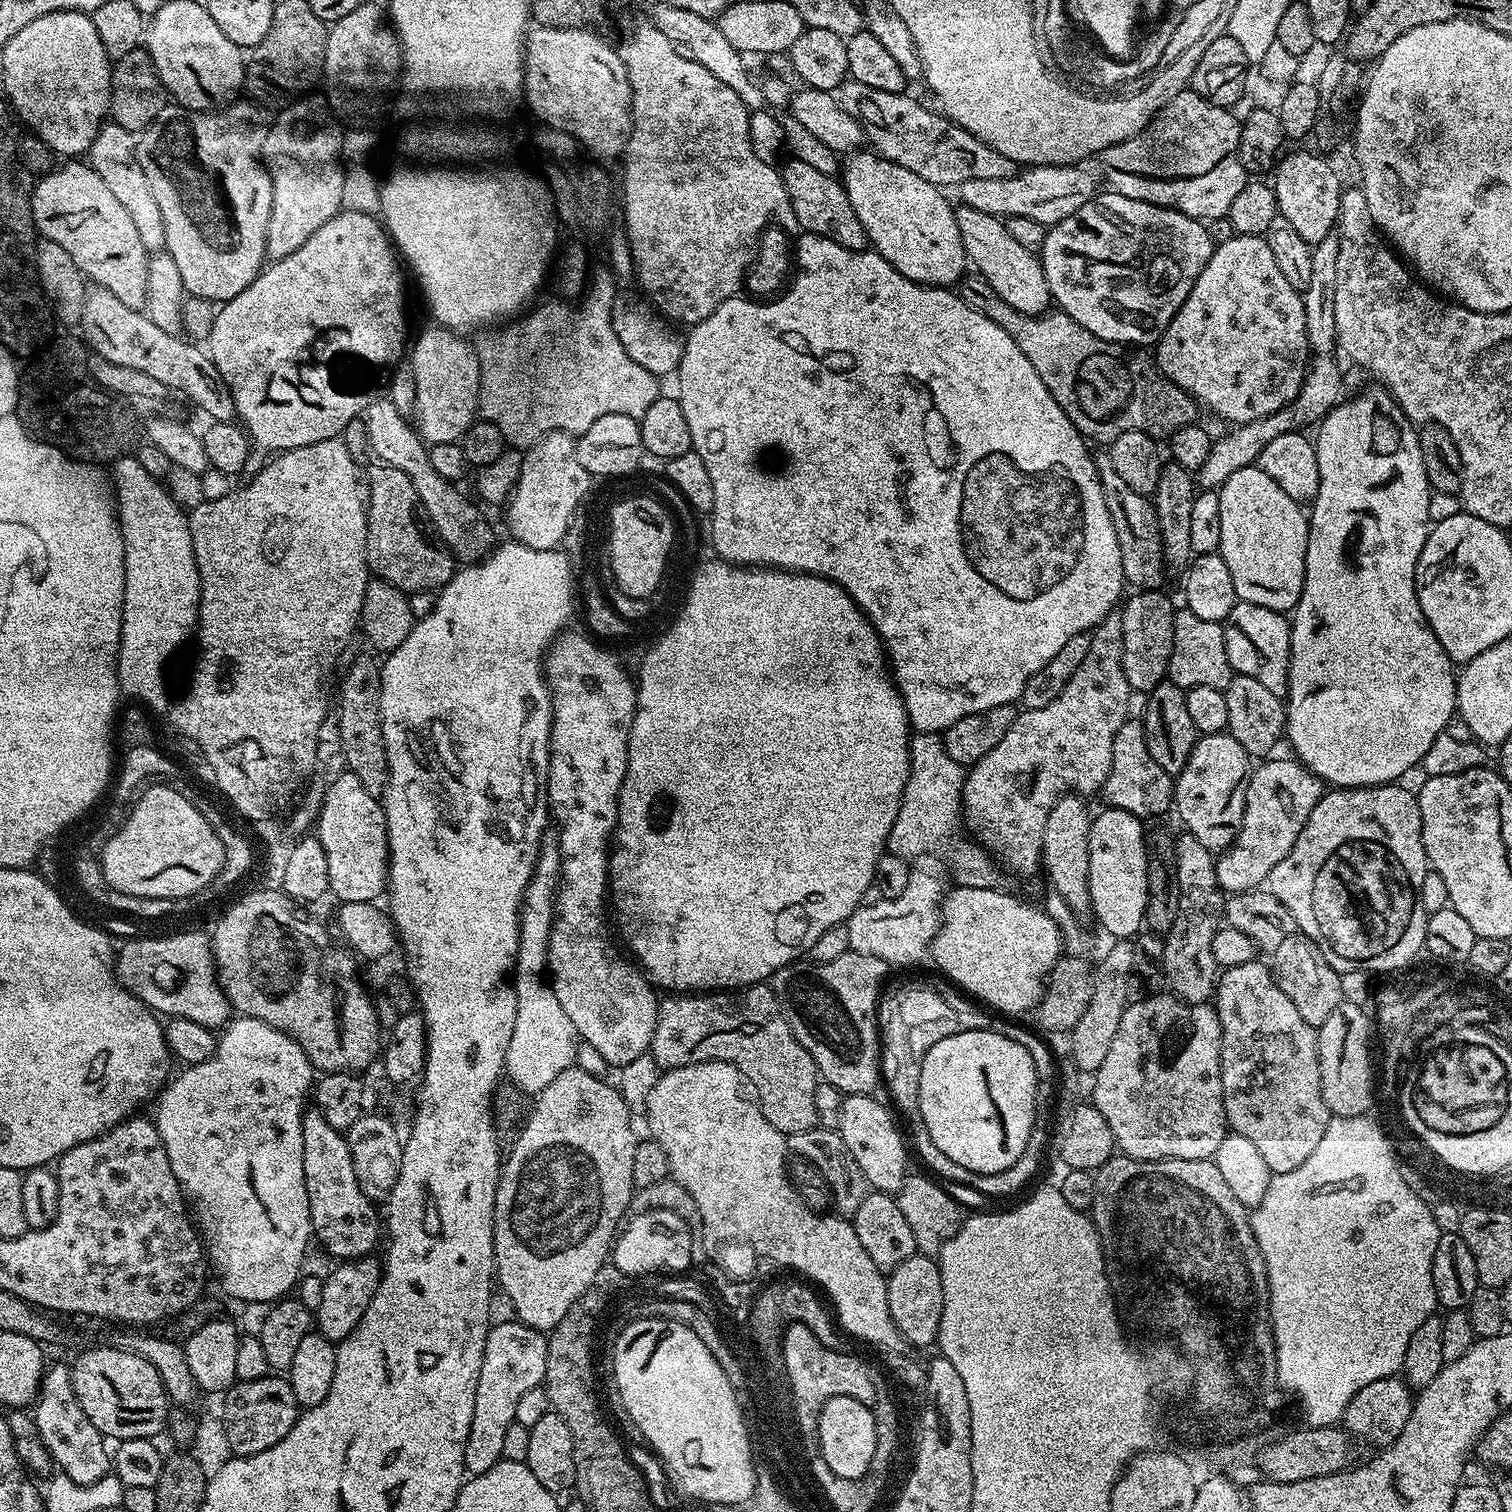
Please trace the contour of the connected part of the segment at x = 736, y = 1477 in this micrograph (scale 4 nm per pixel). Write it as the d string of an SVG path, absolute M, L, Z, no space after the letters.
M658 1318L639 1319L631 1321L621 1329L611 1353L613 1376L617 1382L617 1388L621 1392L622 1405L628 1412L629 1418L640 1428L648 1448L660 1448L660 1453L664 1459L663 1467L674 1477L679 1491L683 1495L685 1492L688 1498L693 1501L696 1501L699 1496L708 1496L710 1502L739 1502L739 1500L744 1500L744 1496L748 1496L748 1492L752 1492L752 1471L755 1470L752 1444L745 1428L744 1413L738 1408L736 1392L732 1387L729 1387L725 1372L720 1370L718 1364L713 1363L710 1350L706 1350L706 1342L702 1342L702 1338L698 1338L698 1334L694 1334L694 1330L690 1330L678 1322L666 1322Z

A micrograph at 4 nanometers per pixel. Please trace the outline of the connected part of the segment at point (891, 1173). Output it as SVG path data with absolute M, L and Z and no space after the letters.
M872 1094L845 1095L838 1131L842 1142L846 1142L846 1150L850 1150L854 1162L858 1162L869 1185L877 1192L896 1194L910 1175L908 1152L904 1149L904 1140L896 1129L896 1120L892 1117L891 1110L876 1098Z

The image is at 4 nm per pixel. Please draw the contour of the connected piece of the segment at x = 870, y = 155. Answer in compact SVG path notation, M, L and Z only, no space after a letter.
M857 150L845 160L848 161L844 164L842 183L850 198L850 206L854 206L854 214L858 214L858 222L862 222L868 243L875 252L886 258L898 274L916 284L927 284L929 288L959 285L966 272L964 243L958 230L956 208L940 193L943 191L937 185L926 182L926 178L918 178L918 174L906 170L906 166L898 166L898 162L890 162L872 150Z

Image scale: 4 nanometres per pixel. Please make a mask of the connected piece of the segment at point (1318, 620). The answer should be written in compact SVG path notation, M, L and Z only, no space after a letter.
M1375 386L1376 388L1368 388L1365 392L1360 392L1352 401L1341 402L1335 408L1331 408L1327 416L1319 421L1318 429L1320 433L1314 436L1316 453L1318 454L1318 478L1320 485L1318 486L1318 494L1316 499L1311 501L1310 515L1308 516L1308 545L1306 546L1306 574L1304 575L1304 585L1302 586L1302 594L1298 598L1296 607L1290 613L1290 623L1292 625L1292 649L1290 650L1290 670L1288 671L1288 691L1286 693L1286 711L1288 714L1288 722L1286 725L1286 740L1292 743L1295 759L1299 760L1304 767L1310 769L1319 780L1323 780L1325 785L1337 788L1377 788L1379 784L1391 784L1399 781L1400 776L1404 776L1412 767L1416 768L1421 763L1423 756L1426 754L1430 746L1433 745L1435 738L1445 732L1450 722L1450 718L1457 715L1456 704L1456 686L1457 673L1452 673L1454 669L1454 661L1448 657L1446 650L1442 650L1442 642L1438 642L1438 638L1434 634L1434 630L1430 630L1430 626L1426 622L1426 618L1422 614L1422 606L1418 606L1418 594L1416 593L1416 563L1422 554L1422 546L1426 546L1426 538L1430 531L1430 521L1428 511L1430 510L1430 500L1433 496L1433 491L1428 487L1428 479L1426 478L1426 466L1422 462L1422 450L1420 449L1420 437L1417 429L1414 427L1413 421L1408 419L1401 408L1396 404L1396 399L1388 393L1387 388L1383 386Z

